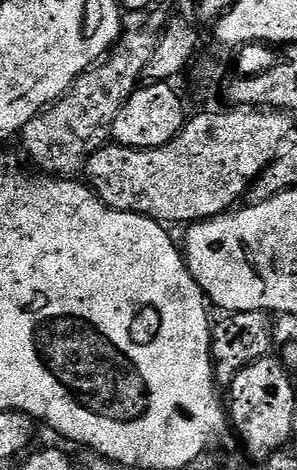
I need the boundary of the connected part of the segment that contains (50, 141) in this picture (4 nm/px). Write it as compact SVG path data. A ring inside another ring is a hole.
M124 30L102 61L81 73L81 77L77 77L74 85L56 103L26 123L21 140L24 153L31 158L30 166L56 177L78 176L86 168L87 158L108 142L113 121L121 105L129 101L143 79L143 70L149 57L153 57L156 42L157 35L151 31Z

